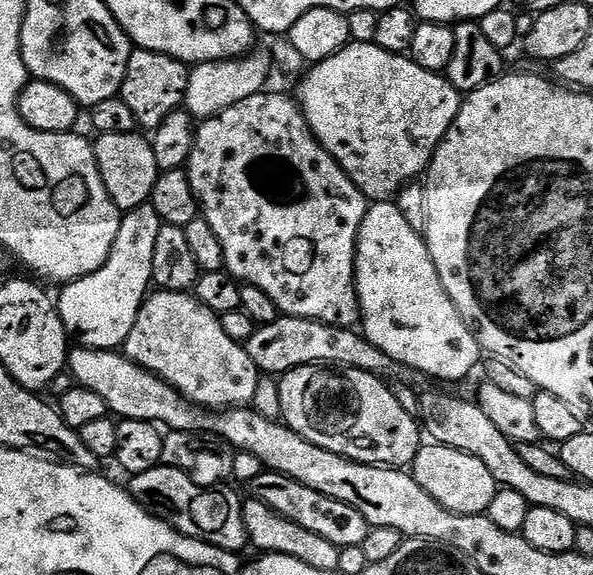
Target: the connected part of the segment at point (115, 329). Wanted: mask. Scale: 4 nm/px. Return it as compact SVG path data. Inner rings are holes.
M153 203L135 206L122 215L119 234L115 234L115 242L111 246L111 254L107 254L107 262L103 262L99 270L78 280L71 280L60 289L61 297L58 295L55 303L70 341L76 342L82 348L95 350L117 350L124 345L127 334L131 334L131 326L135 326L135 318L139 310L144 306L151 292L155 266L155 242L159 238L161 226L161 219L159 214L155 214Z

